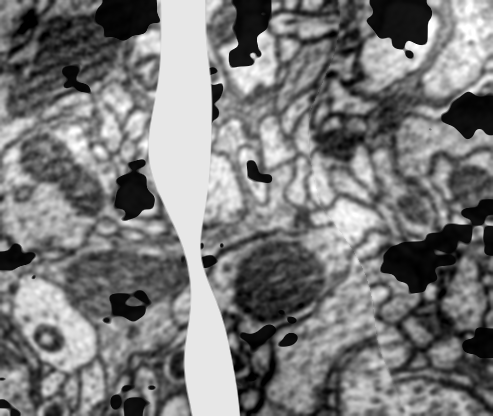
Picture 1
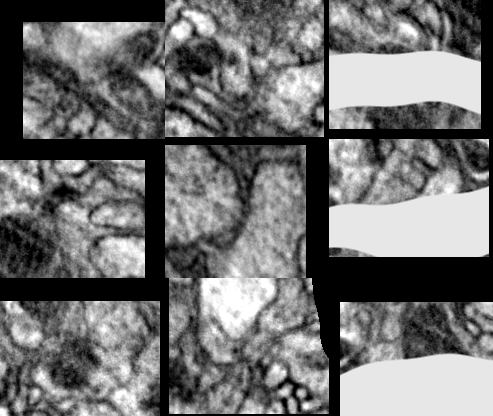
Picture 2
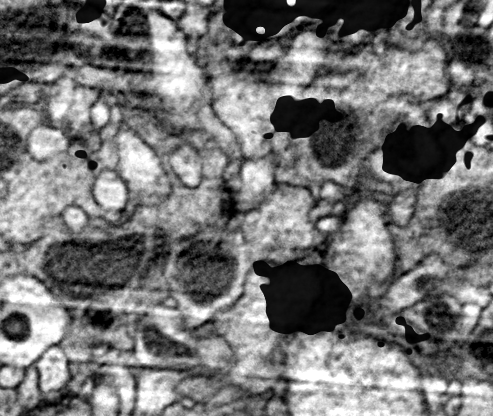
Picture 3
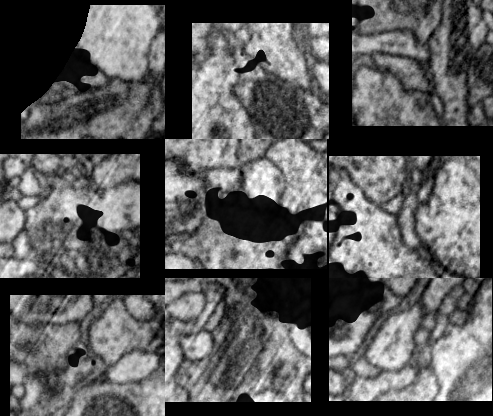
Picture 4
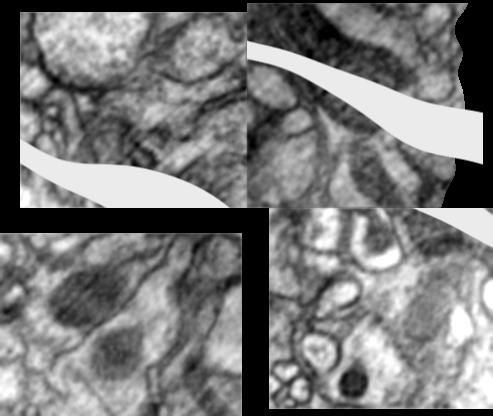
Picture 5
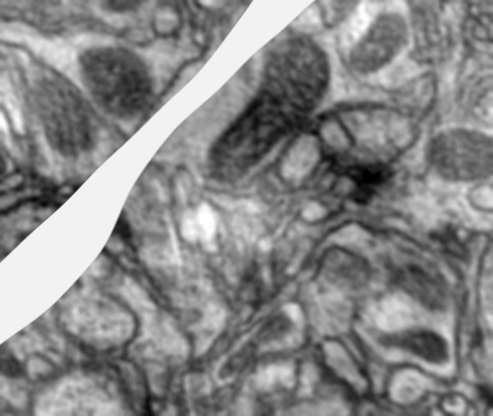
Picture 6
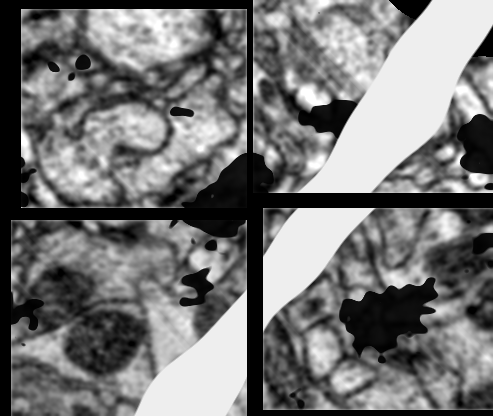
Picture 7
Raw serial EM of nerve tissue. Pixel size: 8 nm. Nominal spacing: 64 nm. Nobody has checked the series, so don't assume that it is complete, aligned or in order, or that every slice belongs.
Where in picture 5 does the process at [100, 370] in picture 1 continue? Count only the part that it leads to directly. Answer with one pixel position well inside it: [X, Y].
[321, 353]

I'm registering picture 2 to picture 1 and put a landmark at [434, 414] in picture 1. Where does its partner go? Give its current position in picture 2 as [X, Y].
[197, 178]

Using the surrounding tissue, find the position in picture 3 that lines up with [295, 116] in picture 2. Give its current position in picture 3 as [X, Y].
[344, 258]

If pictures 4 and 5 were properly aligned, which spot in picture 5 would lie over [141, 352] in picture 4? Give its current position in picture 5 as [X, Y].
[266, 164]

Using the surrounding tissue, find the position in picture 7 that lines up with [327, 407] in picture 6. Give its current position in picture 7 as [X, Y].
[365, 74]

